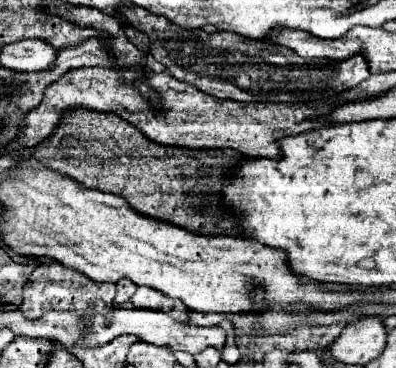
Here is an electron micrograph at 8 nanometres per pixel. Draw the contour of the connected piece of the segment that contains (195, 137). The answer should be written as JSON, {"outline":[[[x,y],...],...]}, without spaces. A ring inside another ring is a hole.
{"outline":[[[100,66],[98,68],[74,68],[74,70],[68,70],[60,80],[50,84],[44,92],[44,100],[34,110],[30,110],[30,114],[26,114],[26,118],[18,130],[18,142],[26,148],[40,144],[46,136],[50,136],[56,130],[62,116],[66,116],[70,110],[80,108],[80,106],[90,108],[90,110],[100,110],[100,112],[114,112],[120,118],[124,118],[126,122],[134,124],[138,130],[142,130],[152,142],[160,142],[166,146],[184,146],[184,148],[234,148],[250,158],[262,158],[262,156],[278,158],[280,150],[278,150],[276,140],[324,126],[324,124],[314,124],[312,118],[326,114],[334,108],[334,106],[306,108],[306,106],[298,106],[298,104],[258,104],[258,102],[244,104],[244,102],[236,102],[236,100],[222,100],[222,98],[216,98],[216,96],[210,96],[210,94],[198,90],[192,84],[172,78],[168,72],[138,74],[136,70],[112,70],[112,68],[100,68]],[[138,78],[146,79],[151,89],[158,94],[158,104],[162,108],[154,108],[146,98],[142,97],[134,85]]]}

